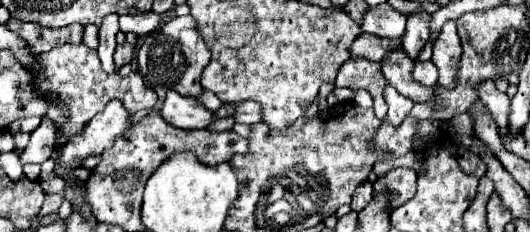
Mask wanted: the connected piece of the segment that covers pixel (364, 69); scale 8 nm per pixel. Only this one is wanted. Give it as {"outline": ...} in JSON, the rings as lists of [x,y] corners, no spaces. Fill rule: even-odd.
{"outline":[[[352,58],[348,60],[340,72],[338,72],[338,78],[334,82],[336,86],[348,86],[352,90],[360,90],[360,88],[366,88],[372,98],[374,98],[374,112],[380,120],[386,118],[386,110],[388,110],[388,104],[382,96],[384,88],[386,88],[386,78],[380,70],[380,64],[376,62],[370,62],[370,60],[364,60],[364,58]]]}

